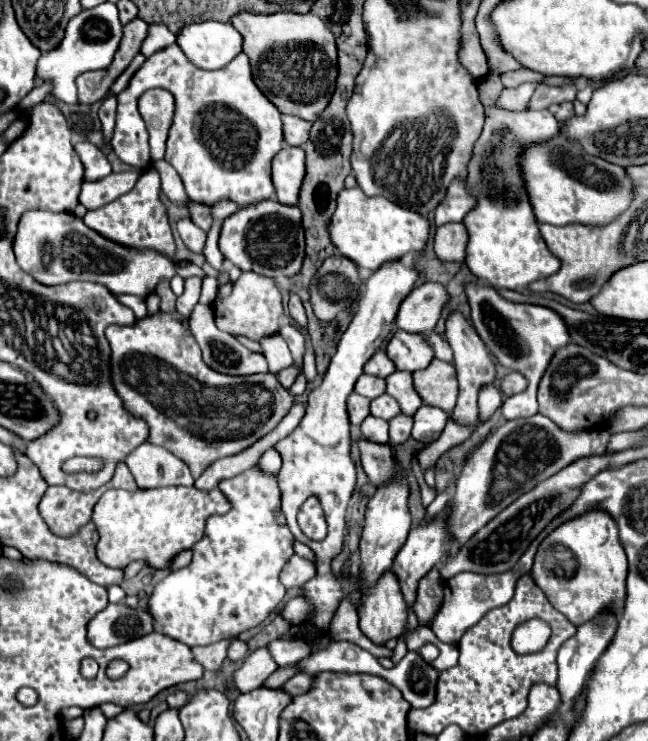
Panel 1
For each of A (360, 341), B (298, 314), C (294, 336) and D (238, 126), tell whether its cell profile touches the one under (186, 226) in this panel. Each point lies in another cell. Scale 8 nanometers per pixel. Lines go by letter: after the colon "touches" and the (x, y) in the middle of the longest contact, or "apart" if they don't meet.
A: apart
B: apart
C: apart
D: apart

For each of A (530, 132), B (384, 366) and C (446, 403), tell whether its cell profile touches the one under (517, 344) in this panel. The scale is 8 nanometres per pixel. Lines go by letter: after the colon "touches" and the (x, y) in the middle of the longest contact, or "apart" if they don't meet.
A: touches (488, 283)
B: apart
C: apart

